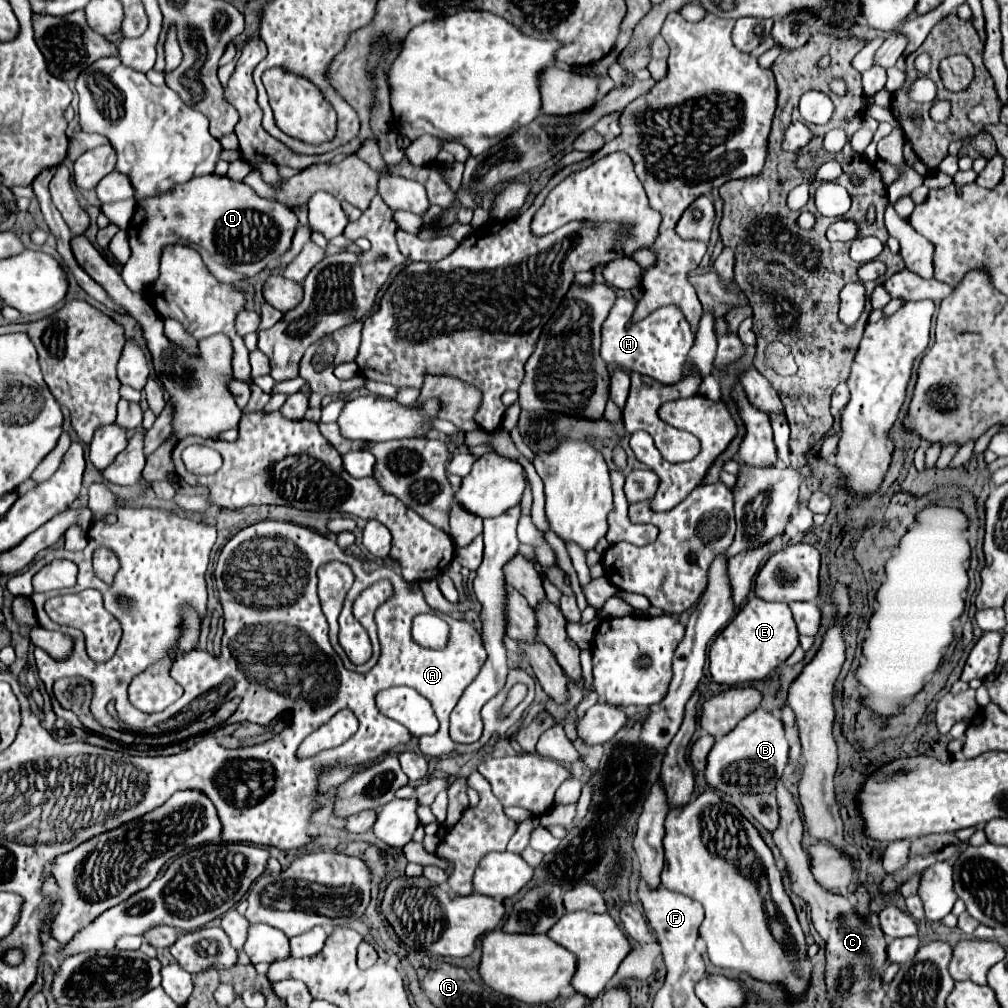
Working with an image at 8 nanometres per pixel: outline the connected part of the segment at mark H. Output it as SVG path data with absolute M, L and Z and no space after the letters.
M618 297L615 301L601 330L601 358L611 366L639 372L655 380L679 380L685 356L695 338L689 322L685 316L681 316L677 306L665 306L651 312L645 320L632 324L630 319L635 310L635 301L633 297Z

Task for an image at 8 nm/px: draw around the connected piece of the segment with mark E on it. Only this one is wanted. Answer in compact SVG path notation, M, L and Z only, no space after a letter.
M751 598L741 606L739 614L727 624L727 628L713 640L709 648L709 672L719 684L739 684L765 678L777 664L785 662L799 646L799 632L793 624L793 614L787 604L765 602Z

